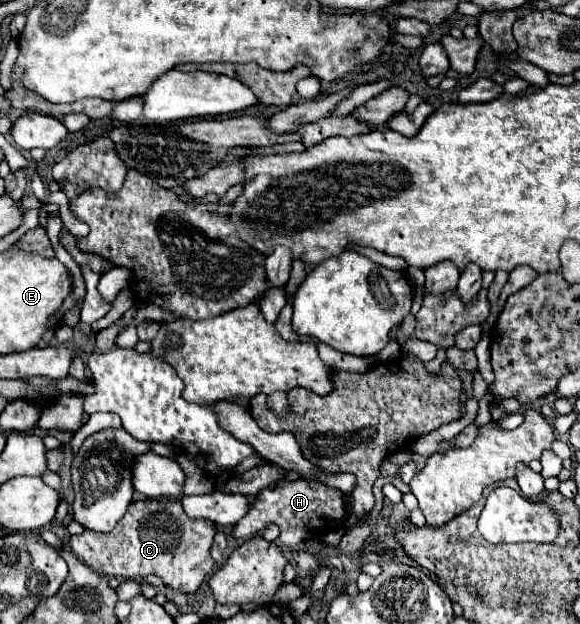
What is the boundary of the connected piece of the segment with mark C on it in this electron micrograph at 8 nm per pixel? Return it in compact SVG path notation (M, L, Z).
M136 500L128 506L126 516L112 532L102 534L84 530L80 536L70 538L70 550L98 574L124 580L154 574L162 578L168 588L182 594L194 594L214 570L214 560L210 556L214 534L216 524L208 520L190 520L178 500Z

